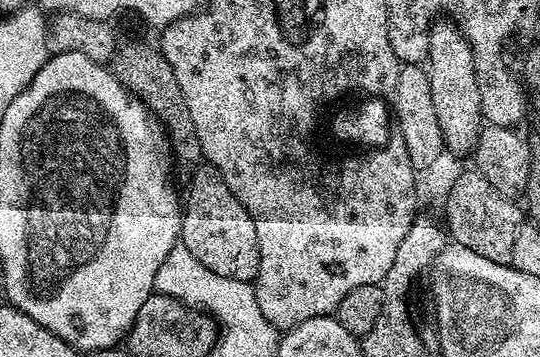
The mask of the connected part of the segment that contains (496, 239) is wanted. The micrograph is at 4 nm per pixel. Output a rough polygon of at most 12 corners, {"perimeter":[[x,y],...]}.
{"perimeter":[[479,171],[445,198],[454,244],[510,264],[523,226],[518,204]]}

